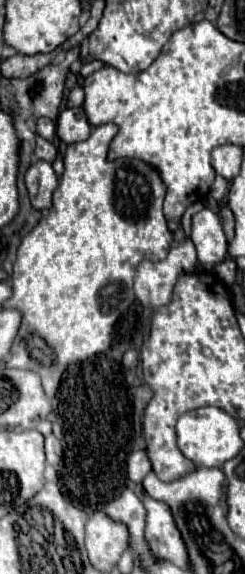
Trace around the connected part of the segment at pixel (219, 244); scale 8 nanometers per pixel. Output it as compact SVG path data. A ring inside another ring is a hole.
M204 208L192 216L190 240L198 248L198 260L206 270L224 260L228 244L222 232L222 224L212 210Z

